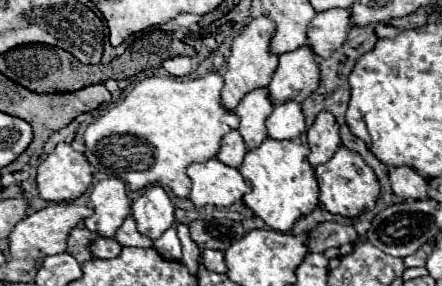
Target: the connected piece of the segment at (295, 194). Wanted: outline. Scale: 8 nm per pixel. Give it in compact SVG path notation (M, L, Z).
M265 139L257 149L247 151L243 165L239 167L239 173L251 187L251 193L245 193L243 203L275 231L291 231L293 223L299 217L309 215L319 203L319 187L307 155L307 145Z

